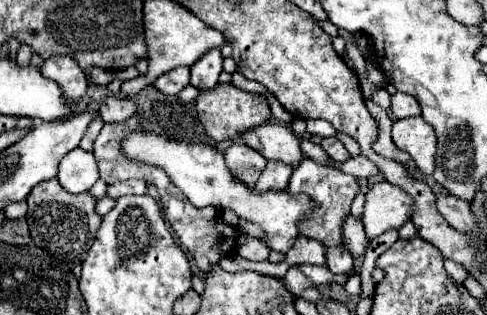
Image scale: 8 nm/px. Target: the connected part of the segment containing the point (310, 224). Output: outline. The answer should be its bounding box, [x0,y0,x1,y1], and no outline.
[288,158,360,274]

